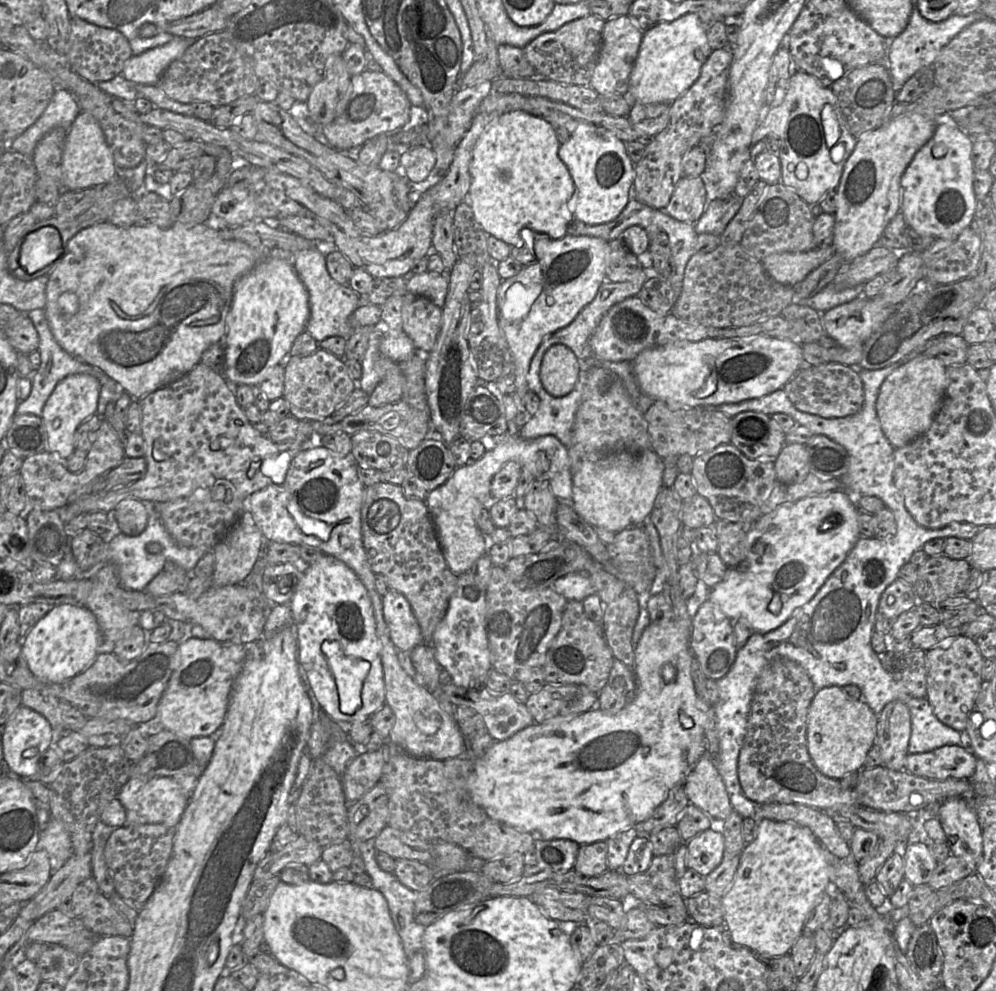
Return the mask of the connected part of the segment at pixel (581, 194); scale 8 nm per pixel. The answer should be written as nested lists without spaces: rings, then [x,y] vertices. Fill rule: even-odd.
[[[580,123],[569,140],[559,146],[558,156],[577,188],[575,219],[588,225],[615,220],[629,202],[635,177],[635,165],[627,154],[625,143],[602,129]]]

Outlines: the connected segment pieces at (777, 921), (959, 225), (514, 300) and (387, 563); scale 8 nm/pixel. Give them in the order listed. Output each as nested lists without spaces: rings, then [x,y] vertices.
[[[762,819],[755,839],[745,845],[733,881],[721,898],[724,928],[731,942],[748,948],[757,956],[771,959],[788,954],[803,932],[804,923],[821,896],[831,888],[823,851],[805,827],[795,823]]]
[[[937,124],[933,136],[914,155],[901,176],[901,208],[907,225],[921,236],[955,240],[969,226],[976,211],[977,198],[973,190],[973,139],[958,126]]]
[[[566,234],[561,239],[533,241],[536,260],[524,266],[515,276],[502,280],[497,294],[498,320],[508,344],[514,364],[516,393],[521,402],[529,391],[526,376],[531,360],[543,340],[550,334],[568,326],[593,301],[606,277],[608,241],[591,236]]]
[[[379,482],[366,487],[361,529],[362,542],[371,571],[384,575],[389,589],[394,589],[406,597],[419,623],[424,642],[431,644],[433,633],[447,612],[458,575],[447,565],[425,500],[410,497],[400,485],[388,482]]]

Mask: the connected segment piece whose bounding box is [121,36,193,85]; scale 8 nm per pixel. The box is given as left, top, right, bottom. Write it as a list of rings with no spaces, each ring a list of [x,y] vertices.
[[[175,36],[162,46],[140,55],[132,55],[125,63],[121,75],[136,84],[157,85],[169,64],[181,57],[192,41]]]

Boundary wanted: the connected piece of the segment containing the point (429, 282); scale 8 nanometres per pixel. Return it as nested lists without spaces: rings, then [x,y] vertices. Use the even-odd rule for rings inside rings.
[[[425,271],[407,277],[407,291],[430,299],[435,305],[443,308],[448,292],[448,272],[434,273]]]

